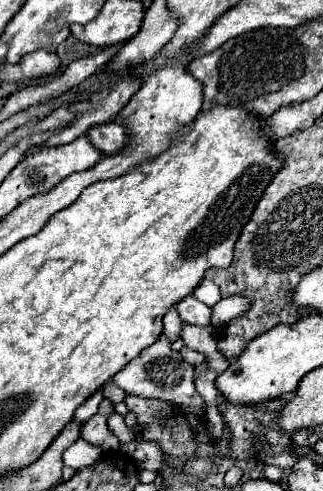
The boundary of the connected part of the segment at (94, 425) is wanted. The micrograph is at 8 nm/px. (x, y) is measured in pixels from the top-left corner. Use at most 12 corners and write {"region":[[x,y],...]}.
{"region":[[105,398],[99,412],[81,426],[81,438],[105,452],[119,440],[107,428],[113,404]]}

